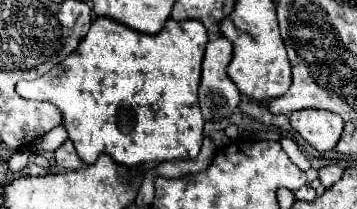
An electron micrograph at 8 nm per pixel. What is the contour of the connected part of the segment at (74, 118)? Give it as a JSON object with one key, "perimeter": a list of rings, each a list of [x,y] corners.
{"perimeter":[[[96,18],[80,42],[56,68],[32,82],[16,84],[16,92],[26,100],[50,102],[62,112],[68,136],[82,136],[80,160],[94,164],[100,154],[108,154],[116,164],[136,168],[148,162],[194,160],[202,146],[204,118],[198,108],[198,86],[208,32],[196,20],[168,20],[158,34],[136,32],[112,18]]]}

